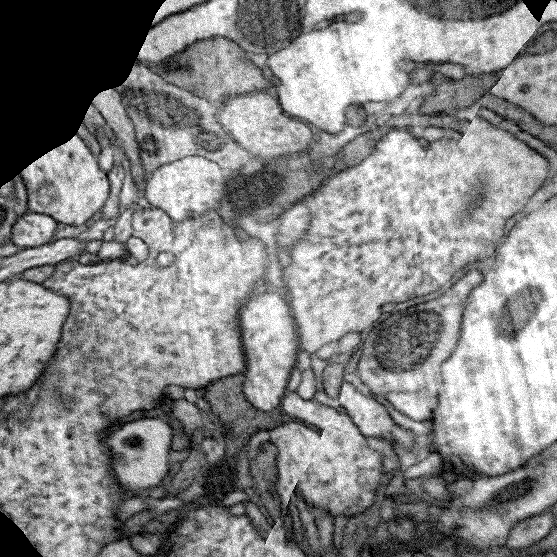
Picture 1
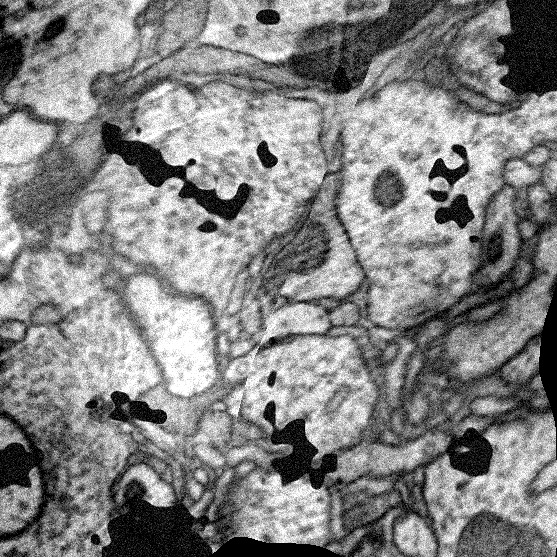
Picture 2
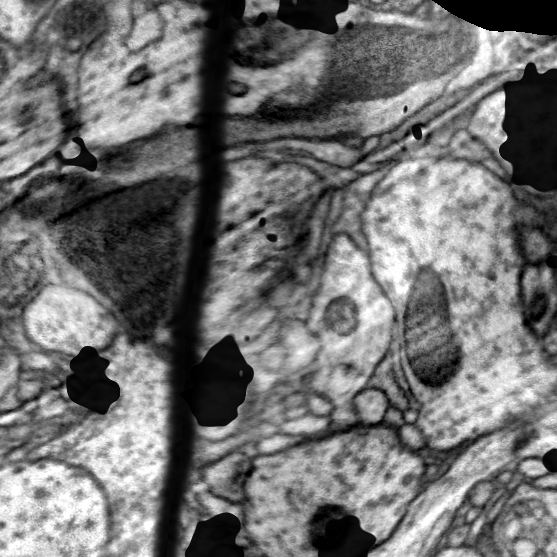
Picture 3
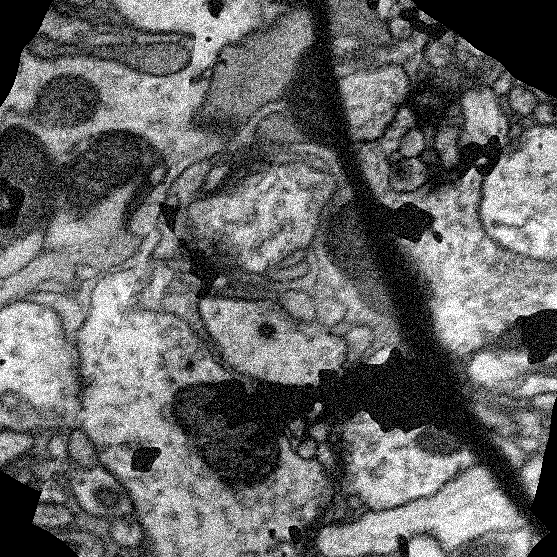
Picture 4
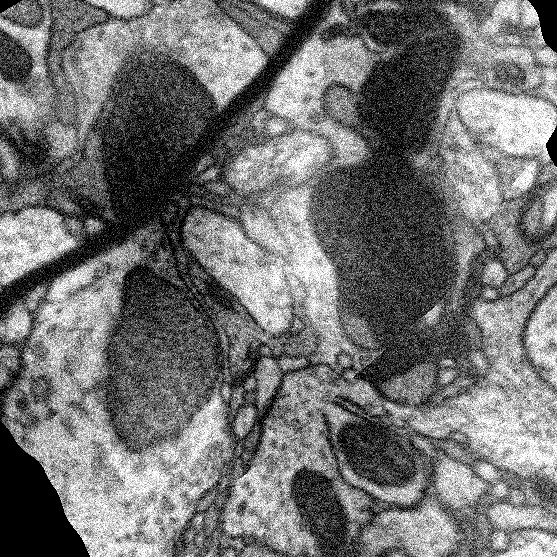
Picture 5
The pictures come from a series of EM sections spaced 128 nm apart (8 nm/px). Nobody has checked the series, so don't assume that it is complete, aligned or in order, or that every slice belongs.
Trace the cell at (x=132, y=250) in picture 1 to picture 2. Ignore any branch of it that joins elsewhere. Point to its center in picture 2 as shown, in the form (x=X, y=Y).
(x=15, y=331)

